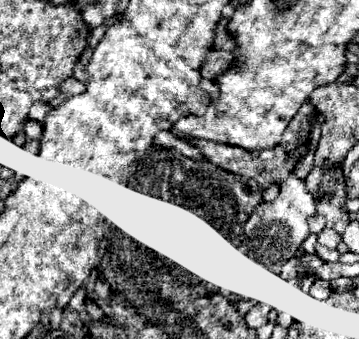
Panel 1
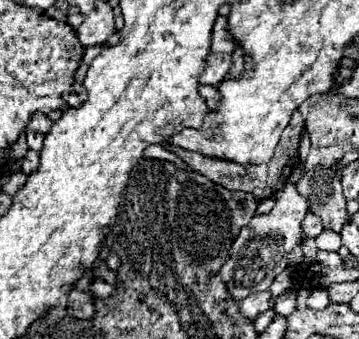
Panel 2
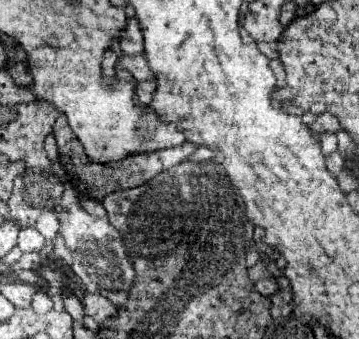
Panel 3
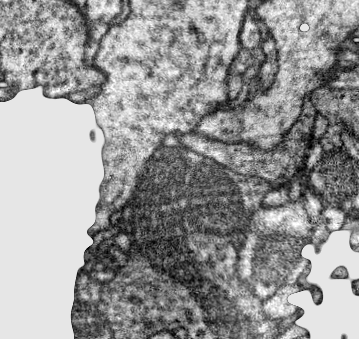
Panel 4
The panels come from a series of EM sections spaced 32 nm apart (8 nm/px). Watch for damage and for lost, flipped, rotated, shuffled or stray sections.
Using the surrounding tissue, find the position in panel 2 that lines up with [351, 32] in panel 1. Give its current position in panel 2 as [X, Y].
[354, 37]

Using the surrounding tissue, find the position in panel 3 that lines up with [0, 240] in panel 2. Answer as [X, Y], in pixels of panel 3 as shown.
[358, 237]

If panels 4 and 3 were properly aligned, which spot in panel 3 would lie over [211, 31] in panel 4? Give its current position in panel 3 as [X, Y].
[170, 39]

